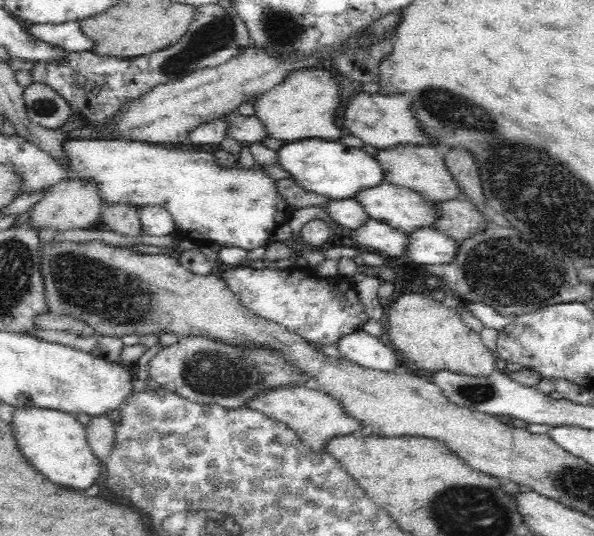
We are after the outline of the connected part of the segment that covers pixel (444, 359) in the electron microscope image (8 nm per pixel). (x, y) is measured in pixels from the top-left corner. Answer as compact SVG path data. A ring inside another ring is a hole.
M405 293L386 305L381 317L383 339L401 354L410 357L417 368L431 372L447 370L467 376L489 376L495 371L495 358L485 348L479 333L470 331L453 309L421 293Z

